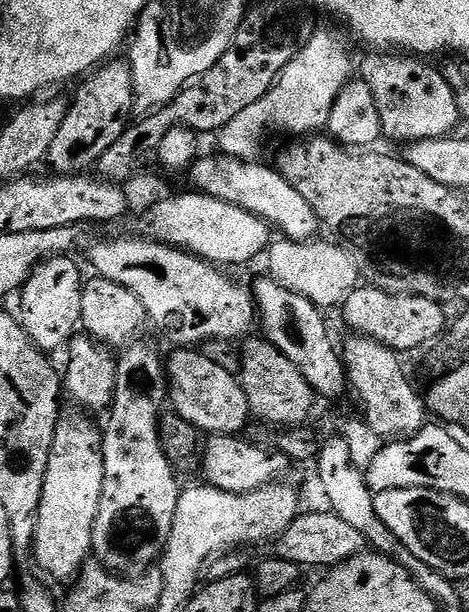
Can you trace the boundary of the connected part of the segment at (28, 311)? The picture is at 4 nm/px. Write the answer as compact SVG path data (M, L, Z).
M58 255L56 259L47 259L33 270L29 280L19 292L21 299L21 311L19 318L21 327L31 337L33 344L41 351L54 353L66 346L78 334L81 327L81 288L83 286L83 274L77 268L76 258L68 255Z

